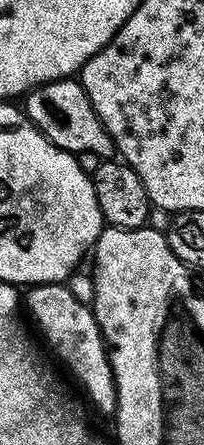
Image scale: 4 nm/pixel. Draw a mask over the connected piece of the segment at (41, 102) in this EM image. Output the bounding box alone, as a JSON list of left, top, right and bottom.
[21,78,113,157]

